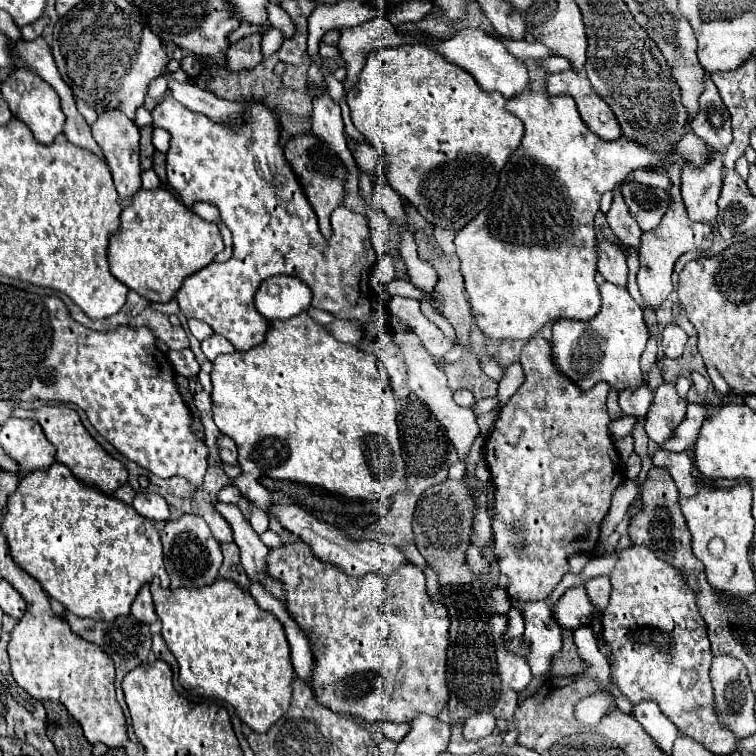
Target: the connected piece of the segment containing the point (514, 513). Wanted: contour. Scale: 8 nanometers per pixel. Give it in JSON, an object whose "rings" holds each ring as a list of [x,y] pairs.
{"rings":[[[533,337],[521,353],[521,365],[525,369],[525,383],[519,387],[519,391],[501,407],[501,413],[495,421],[493,427],[493,437],[487,437],[485,443],[485,461],[487,467],[491,471],[491,481],[493,481],[493,553],[499,565],[501,575],[509,577],[509,585],[507,585],[507,593],[511,599],[527,603],[527,601],[539,601],[539,599],[547,599],[547,595],[557,587],[557,583],[561,581],[563,575],[569,573],[569,559],[573,555],[579,553],[591,553],[597,549],[599,545],[599,525],[605,519],[605,515],[609,513],[611,507],[611,497],[613,491],[621,485],[623,475],[625,475],[625,465],[621,461],[621,457],[617,455],[613,441],[607,433],[607,425],[609,425],[609,415],[607,415],[607,407],[605,407],[605,399],[607,399],[607,383],[597,383],[595,387],[591,387],[591,391],[583,391],[575,381],[569,381],[559,369],[555,369],[555,361],[551,355],[551,341],[543,339],[543,337]]]}

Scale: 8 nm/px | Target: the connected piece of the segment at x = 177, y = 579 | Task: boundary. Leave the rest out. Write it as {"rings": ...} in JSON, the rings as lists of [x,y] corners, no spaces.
{"rings":[[[185,513],[175,521],[167,521],[163,529],[163,555],[165,555],[165,567],[171,577],[171,589],[179,587],[205,587],[211,585],[217,575],[219,567],[223,563],[223,553],[221,553],[221,543],[213,539],[211,529],[199,515]]]}

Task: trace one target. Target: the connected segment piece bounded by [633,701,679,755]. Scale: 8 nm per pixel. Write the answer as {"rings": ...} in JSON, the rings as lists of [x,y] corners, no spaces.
{"rings":[[[643,701],[633,705],[633,717],[643,725],[643,729],[653,737],[653,741],[667,753],[671,755],[671,747],[675,737],[679,735],[677,727],[659,711],[657,703],[653,701]]]}

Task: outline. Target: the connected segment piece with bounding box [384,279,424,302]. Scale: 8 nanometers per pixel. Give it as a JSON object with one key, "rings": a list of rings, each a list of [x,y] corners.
{"rings":[[[391,280],[384,288],[391,296],[403,296],[409,298],[417,298],[419,302],[424,300],[424,292],[416,287],[410,281]]]}

